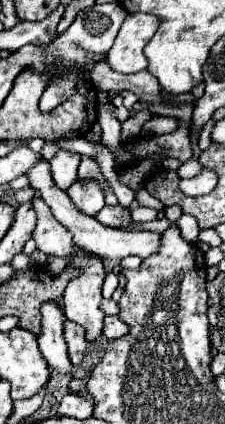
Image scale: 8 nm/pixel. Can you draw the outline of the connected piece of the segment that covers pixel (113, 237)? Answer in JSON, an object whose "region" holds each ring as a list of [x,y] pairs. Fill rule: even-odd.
{"region":[[[40,159],[28,173],[26,177],[30,179],[30,187],[36,189],[40,193],[40,197],[48,203],[48,207],[52,209],[52,213],[56,213],[56,219],[60,219],[60,223],[64,223],[74,237],[74,243],[90,253],[96,253],[100,257],[106,257],[110,261],[120,261],[128,255],[138,255],[142,259],[146,259],[148,255],[156,253],[160,247],[160,233],[150,233],[150,231],[124,231],[124,229],[114,229],[114,227],[106,227],[96,219],[88,219],[86,215],[80,215],[80,211],[76,211],[76,207],[72,207],[72,201],[68,199],[66,191],[58,189],[52,181],[50,175],[50,163]]]}

